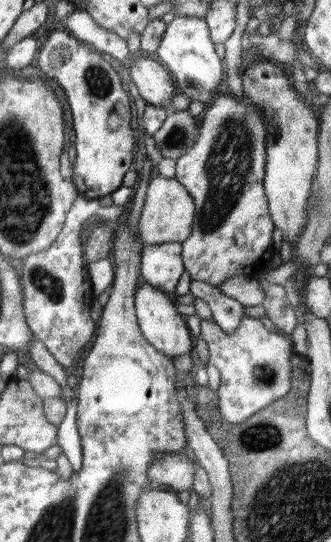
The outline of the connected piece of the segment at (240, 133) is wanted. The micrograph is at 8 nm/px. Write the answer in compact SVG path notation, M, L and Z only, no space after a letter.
M231 92L226 94L220 94L210 108L206 108L204 114L199 118L199 128L197 133L196 142L194 145L188 148L188 151L181 157L178 157L176 165L176 174L173 177L185 188L189 193L189 196L193 199L196 212L194 215L194 222L192 225L192 232L186 240L182 241L182 260L185 270L190 273L191 280L202 281L212 286L220 286L224 280L228 280L230 277L239 277L241 279L257 276L260 272L263 272L266 268L271 266L272 257L276 250L272 246L272 232L274 230L274 223L268 214L268 204L265 196L264 188L264 176L265 176L265 164L266 164L266 139L267 139L267 127L264 123L262 115L262 109L256 107L253 101L246 96L242 96L240 100L234 98Z

